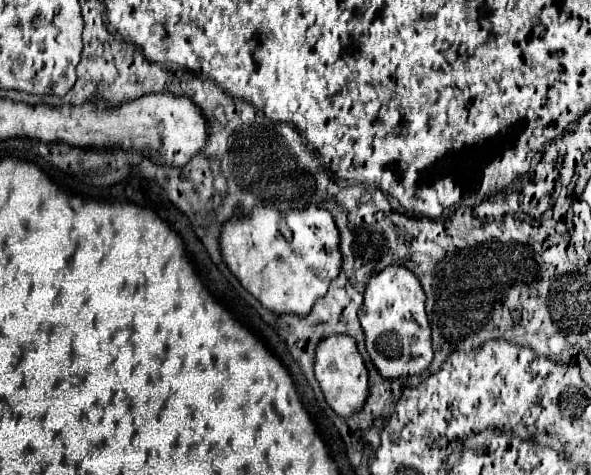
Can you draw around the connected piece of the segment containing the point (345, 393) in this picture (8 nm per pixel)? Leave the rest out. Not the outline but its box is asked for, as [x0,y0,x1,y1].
[314,334,368,418]

